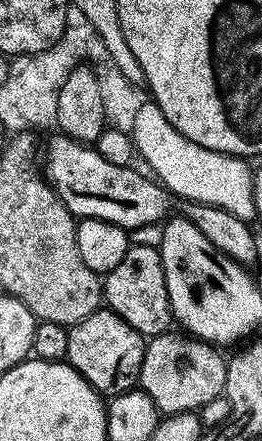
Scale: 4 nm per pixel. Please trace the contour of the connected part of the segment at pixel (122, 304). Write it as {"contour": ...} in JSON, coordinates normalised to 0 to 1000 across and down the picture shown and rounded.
{"contour":[[[492,556],[466,592],[416,621],[393,624],[389,685],[531,757],[592,762],[645,755],[653,739],[641,737],[660,737],[664,723],[649,671],[634,662],[634,617],[618,608],[607,565]]]}

